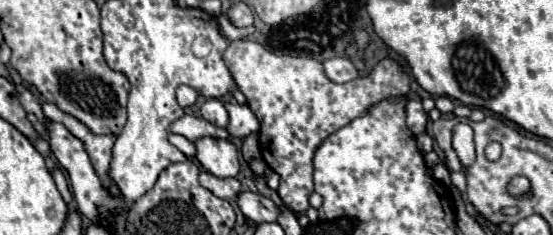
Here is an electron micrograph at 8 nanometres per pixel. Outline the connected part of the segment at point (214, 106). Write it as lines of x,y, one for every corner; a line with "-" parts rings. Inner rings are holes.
207,99
201,105
201,115
203,115
203,119
207,119
209,123
215,123
219,127
225,127
229,121
227,109
223,107
223,103
219,99

